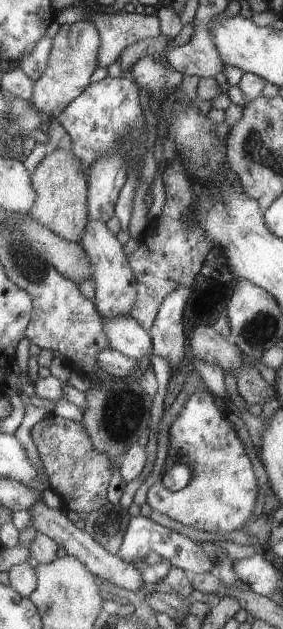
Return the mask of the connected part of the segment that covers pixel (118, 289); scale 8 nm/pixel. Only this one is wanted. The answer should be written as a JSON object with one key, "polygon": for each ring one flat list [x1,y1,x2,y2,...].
{"polygon":[[87,220,87,226,83,230,80,245,87,252,92,266,95,281,95,295,97,298,97,310,105,314,107,318,111,316,129,315,135,302,139,285,135,280,135,274,130,267,130,259,125,256,124,245,119,242,116,236,107,228,106,223,99,220]]}

